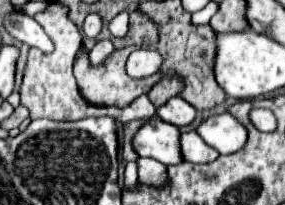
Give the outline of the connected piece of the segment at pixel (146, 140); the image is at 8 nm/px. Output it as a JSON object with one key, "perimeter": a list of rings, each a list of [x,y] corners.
{"perimeter":[[[157,121],[139,129],[133,143],[139,157],[157,159],[163,165],[177,165],[183,161],[183,153],[179,153],[179,137],[179,127]]]}

